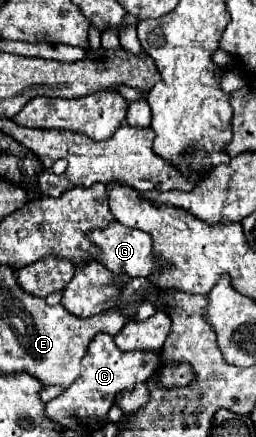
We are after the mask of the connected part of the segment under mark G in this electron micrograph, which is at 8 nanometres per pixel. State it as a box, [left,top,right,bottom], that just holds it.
[89,222,157,278]

